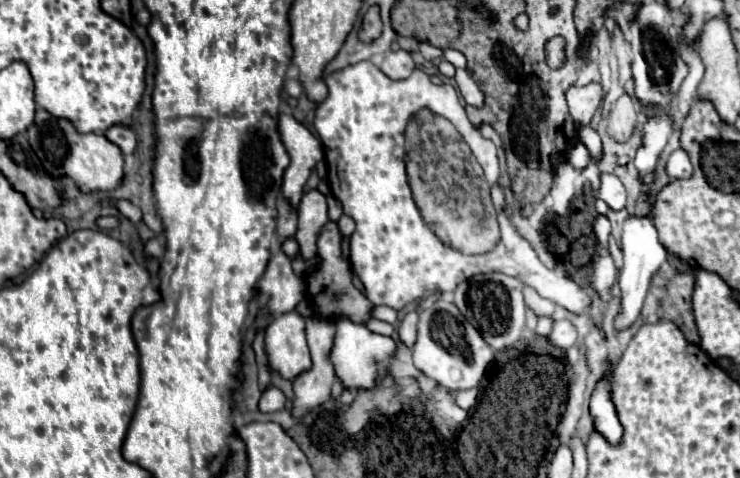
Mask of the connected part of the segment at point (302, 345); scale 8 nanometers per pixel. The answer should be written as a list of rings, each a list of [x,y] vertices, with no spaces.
[[[297,311],[275,317],[265,331],[265,353],[271,371],[277,371],[283,379],[295,379],[299,373],[311,369],[309,347],[305,341],[305,317]]]

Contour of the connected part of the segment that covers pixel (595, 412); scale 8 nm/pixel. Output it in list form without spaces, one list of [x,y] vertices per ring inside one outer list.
[[[607,373],[591,397],[591,415],[595,417],[595,427],[615,445],[615,441],[623,435],[623,427],[619,425],[615,405],[611,405],[611,385],[611,373]]]

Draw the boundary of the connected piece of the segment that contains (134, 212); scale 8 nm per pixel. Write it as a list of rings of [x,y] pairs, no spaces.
[[[111,201],[127,219],[131,219],[133,223],[139,223],[141,221],[141,217],[143,217],[143,213],[141,213],[141,209],[137,207],[137,205],[133,205],[131,201]]]

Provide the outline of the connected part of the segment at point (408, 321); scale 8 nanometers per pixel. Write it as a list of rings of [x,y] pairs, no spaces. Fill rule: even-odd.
[[[409,311],[403,317],[401,325],[399,325],[399,337],[401,337],[401,341],[407,347],[413,347],[413,343],[415,343],[415,337],[417,337],[417,319],[419,319],[417,311]]]

